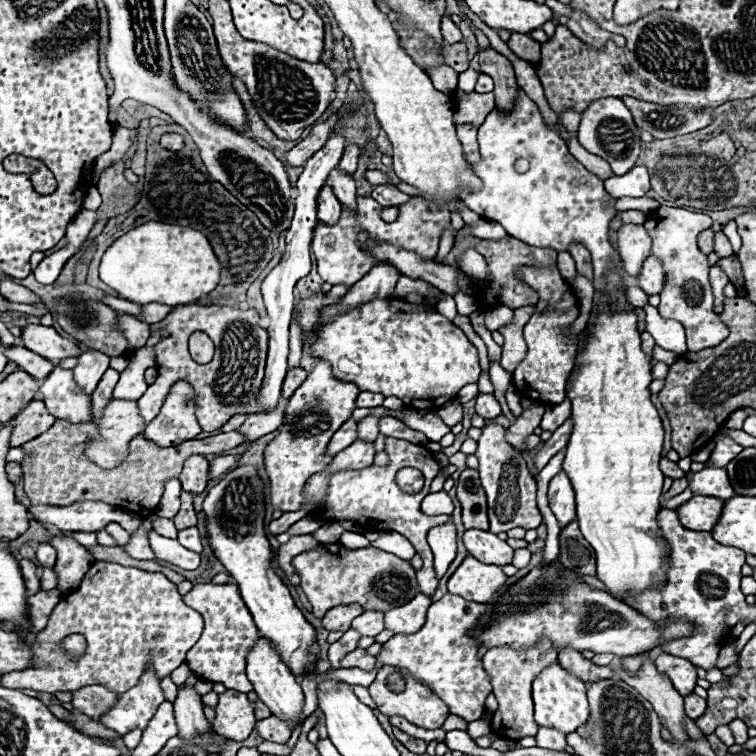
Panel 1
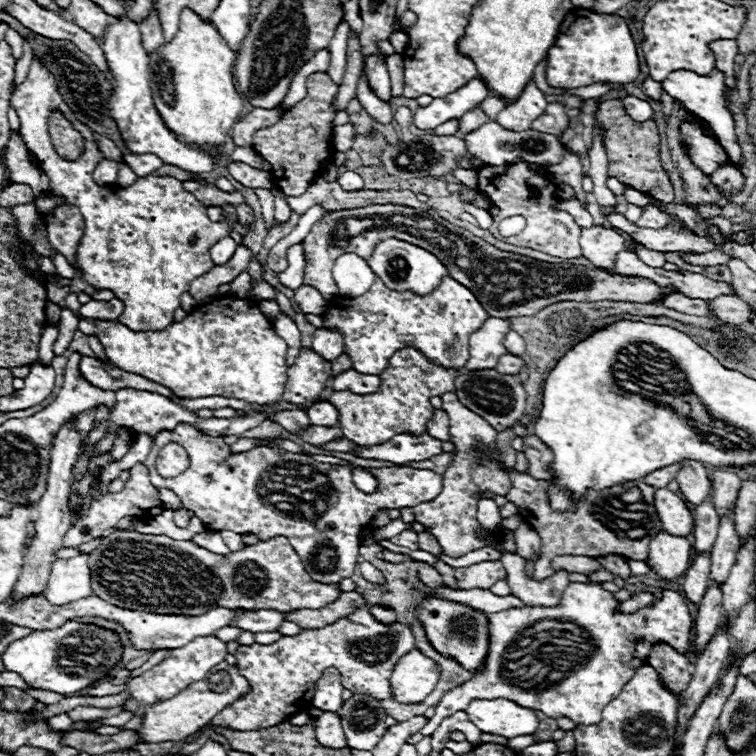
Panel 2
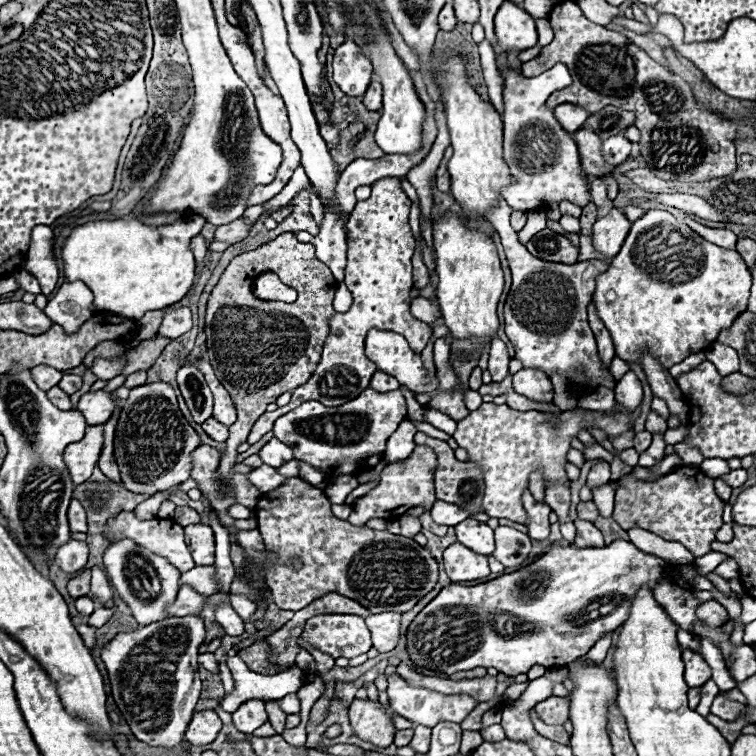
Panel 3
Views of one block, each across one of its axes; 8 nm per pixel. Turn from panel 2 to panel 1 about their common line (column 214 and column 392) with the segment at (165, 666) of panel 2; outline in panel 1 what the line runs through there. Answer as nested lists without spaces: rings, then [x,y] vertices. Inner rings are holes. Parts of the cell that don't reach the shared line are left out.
[[[446,594],[428,608],[428,620],[416,634],[394,634],[378,654],[384,666],[398,666],[412,672],[420,682],[428,684],[450,708],[450,714],[474,722],[484,714],[486,696],[492,692],[490,676],[484,672],[474,640],[476,626],[492,624],[494,608],[464,600],[456,594]]]

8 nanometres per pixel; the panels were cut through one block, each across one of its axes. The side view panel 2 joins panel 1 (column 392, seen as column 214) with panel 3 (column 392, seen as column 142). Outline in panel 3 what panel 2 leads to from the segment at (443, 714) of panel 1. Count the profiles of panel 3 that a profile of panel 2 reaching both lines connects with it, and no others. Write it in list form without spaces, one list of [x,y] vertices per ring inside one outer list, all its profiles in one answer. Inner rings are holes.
[[[354,698],[348,708],[348,714],[356,736],[360,736],[362,740],[372,742],[376,746],[390,746],[394,742],[394,714],[388,704],[376,704],[370,700]]]

